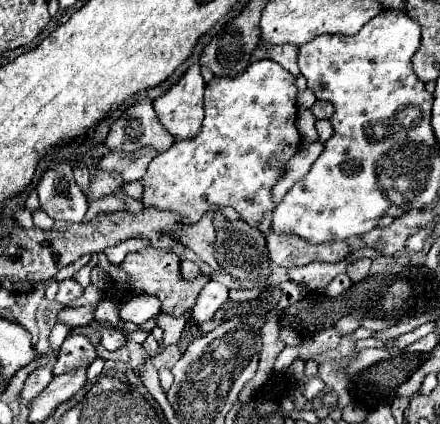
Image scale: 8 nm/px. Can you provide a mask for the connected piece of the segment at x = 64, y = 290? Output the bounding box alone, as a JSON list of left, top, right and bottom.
[56,279,82,305]

